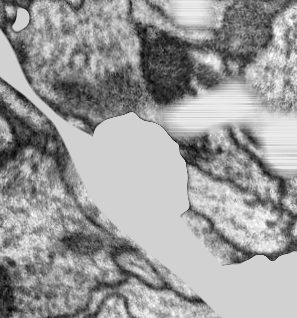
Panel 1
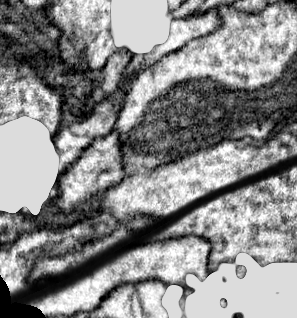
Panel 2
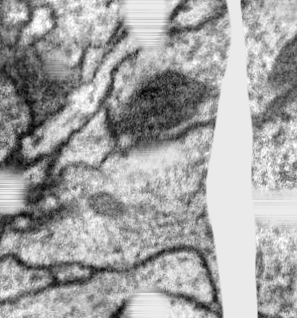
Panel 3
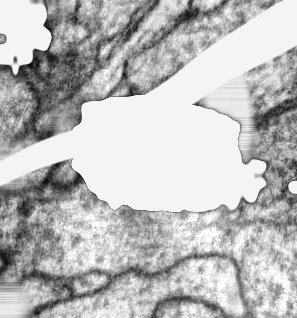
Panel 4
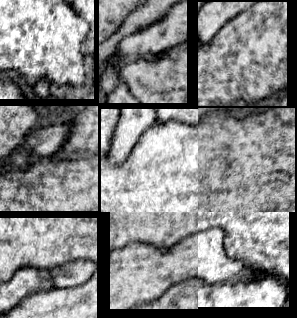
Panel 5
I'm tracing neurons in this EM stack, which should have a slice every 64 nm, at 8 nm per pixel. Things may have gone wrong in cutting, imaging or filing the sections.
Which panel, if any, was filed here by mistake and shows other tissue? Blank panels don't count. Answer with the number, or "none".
none

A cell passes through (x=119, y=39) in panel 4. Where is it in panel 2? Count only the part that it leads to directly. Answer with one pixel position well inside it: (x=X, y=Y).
(x=113, y=71)

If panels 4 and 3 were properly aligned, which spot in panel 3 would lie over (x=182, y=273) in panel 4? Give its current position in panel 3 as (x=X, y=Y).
(x=156, y=265)

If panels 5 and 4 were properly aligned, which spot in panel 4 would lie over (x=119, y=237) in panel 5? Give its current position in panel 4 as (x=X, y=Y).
(x=118, y=258)

